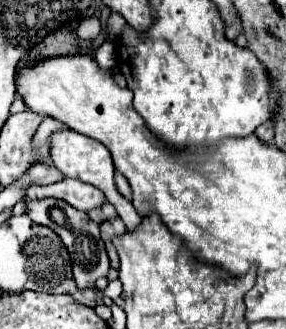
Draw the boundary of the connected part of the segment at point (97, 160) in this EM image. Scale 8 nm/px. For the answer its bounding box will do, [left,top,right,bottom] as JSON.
[51,129,141,231]

